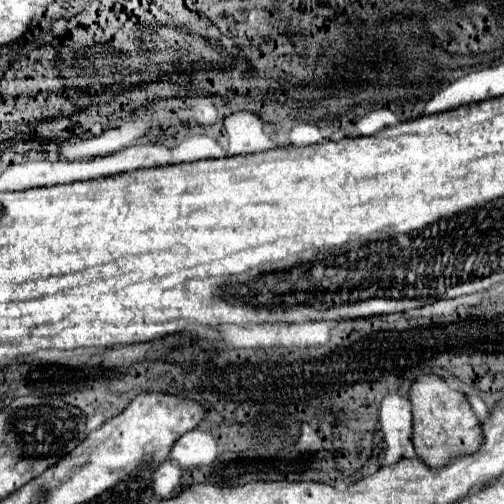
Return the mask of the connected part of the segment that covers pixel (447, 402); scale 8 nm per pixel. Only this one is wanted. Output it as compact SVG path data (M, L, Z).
M422 375L410 389L410 403L414 415L412 441L416 455L432 469L452 463L460 455L472 455L480 449L484 435L482 425L472 411L464 393L452 389L444 379L436 375Z

